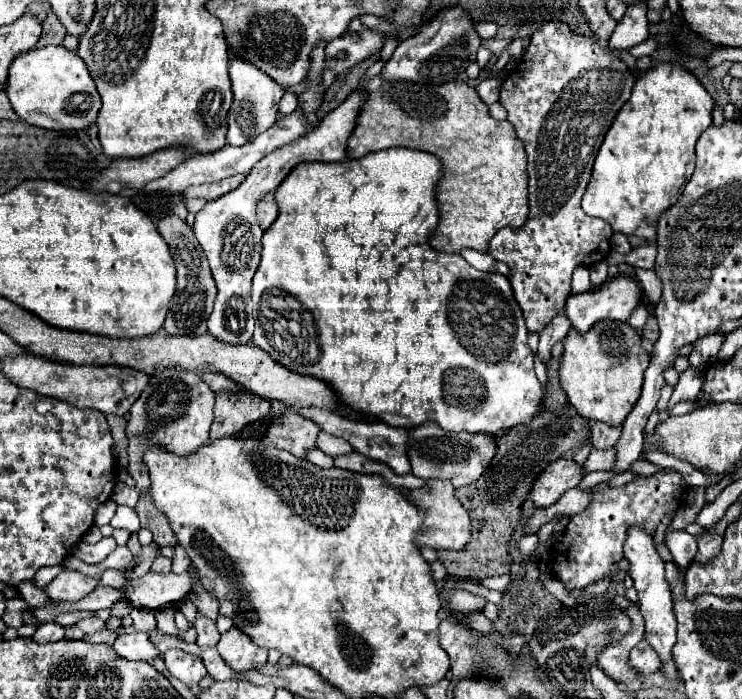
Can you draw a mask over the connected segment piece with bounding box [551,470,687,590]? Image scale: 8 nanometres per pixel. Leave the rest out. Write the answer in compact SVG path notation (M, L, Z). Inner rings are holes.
M667 470L649 478L637 476L633 482L621 488L609 488L607 484L595 486L591 504L581 514L571 518L561 542L551 548L553 562L557 566L557 570L553 568L553 574L557 574L557 580L563 582L569 590L585 588L609 572L617 574L613 566L623 558L627 530L631 526L641 526L647 534L653 536L663 516L679 508L685 492L687 484L675 470Z

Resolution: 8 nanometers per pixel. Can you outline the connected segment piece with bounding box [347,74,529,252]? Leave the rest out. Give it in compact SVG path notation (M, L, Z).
M381 74L373 76L373 78L365 78L361 84L361 90L367 92L367 100L357 116L357 124L349 136L349 142L347 142L347 158L361 158L365 154L371 154L371 152L377 152L377 150L385 150L385 148L391 148L391 146L405 146L405 148L413 148L413 150L423 150L423 152L429 152L429 154L435 154L439 160L441 160L441 168L443 168L443 176L441 180L437 182L437 204L439 204L439 224L437 224L437 230L433 232L433 238L429 238L429 244L439 250L439 252L461 252L463 248L473 248L477 252L487 252L487 244L489 240L495 236L497 230L505 228L505 226L511 226L511 228L521 228L527 220L527 210L529 210L529 204L527 204L527 154L523 150L523 142L517 140L515 136L515 130L513 126L505 120L505 122L499 122L495 118L489 116L489 108L487 104L479 98L479 94L475 92L475 88L467 86L465 82L459 82L459 80L453 80L453 82L447 82L447 84L441 84L441 86L417 86L417 84L411 84L411 82L389 82L385 84L385 80L381 78Z

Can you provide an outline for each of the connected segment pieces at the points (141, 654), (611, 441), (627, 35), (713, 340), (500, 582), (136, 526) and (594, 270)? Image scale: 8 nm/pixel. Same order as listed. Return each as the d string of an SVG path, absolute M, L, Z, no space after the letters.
M123 632L113 648L117 654L125 660L143 660L143 662L153 662L155 658L161 658L163 654L153 646L147 634L143 632Z
M593 422L591 440L593 440L595 448L609 450L617 444L619 438L621 438L621 426L609 426L609 424L601 424L601 422Z
M647 4L629 6L623 18L617 22L615 32L609 38L609 48L615 50L629 50L647 40Z
M719 332L697 338L693 342L693 350L689 354L689 364L691 366L711 366L711 364L715 364L723 342L725 342L725 336L719 334Z
M503 574L499 578L487 578L487 580L481 580L479 584L483 584L485 588L491 588L491 590L505 590L511 584L511 574Z
M117 506L117 512L111 520L111 526L127 529L131 533L137 532L141 528L139 517L135 514L135 510L129 506Z
M603 260L603 262L593 264L593 266L589 268L589 272L591 272L591 282L593 282L595 286L601 286L601 284L607 280L607 262Z

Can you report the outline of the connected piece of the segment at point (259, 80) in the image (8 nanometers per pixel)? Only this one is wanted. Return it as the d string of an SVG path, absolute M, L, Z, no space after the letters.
M231 56L229 74L231 74L231 82L233 82L235 100L233 100L233 106L229 110L227 144L243 146L277 122L279 100L281 100L285 90L277 82L273 82L269 76L265 76L259 68L253 68L251 62L245 62L245 60L235 58L235 56Z

